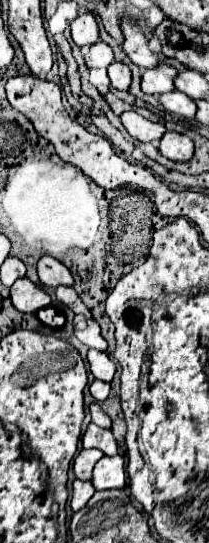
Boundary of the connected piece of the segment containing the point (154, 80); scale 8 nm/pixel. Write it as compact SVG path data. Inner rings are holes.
M160 62L156 68L144 70L142 74L142 90L146 94L164 94L174 90L174 78L178 70L166 62Z

